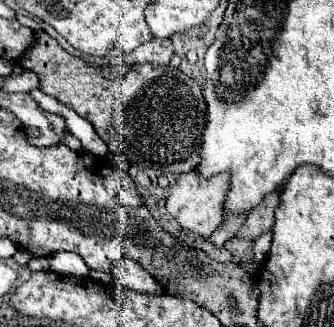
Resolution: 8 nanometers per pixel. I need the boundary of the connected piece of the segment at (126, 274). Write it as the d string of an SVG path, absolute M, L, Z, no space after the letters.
M118 260L114 262L110 270L111 277L113 277L114 286L120 288L130 288L142 294L162 294L162 286L136 262L132 260Z

